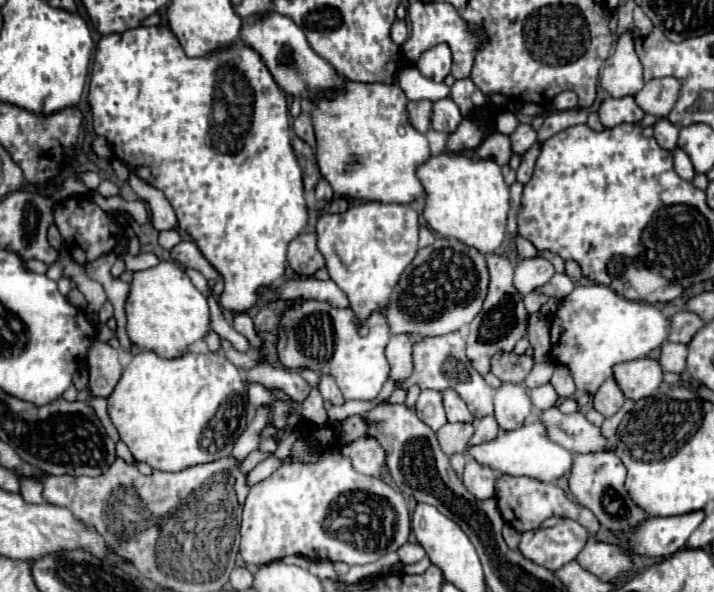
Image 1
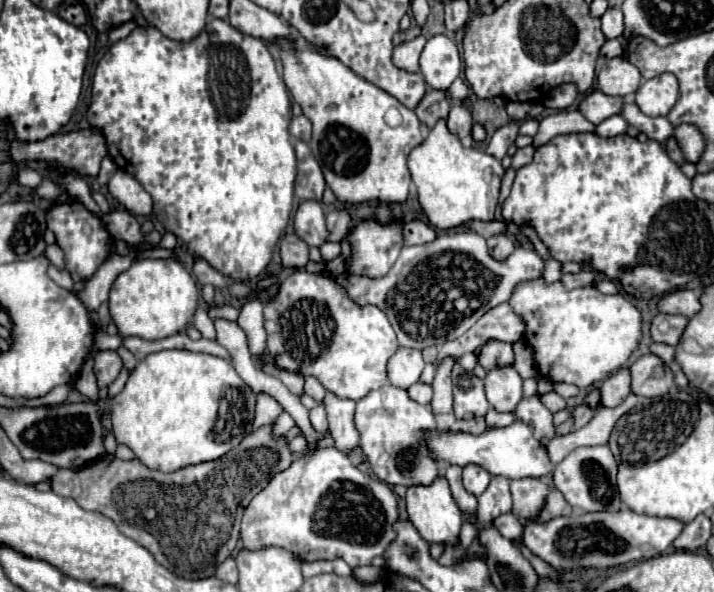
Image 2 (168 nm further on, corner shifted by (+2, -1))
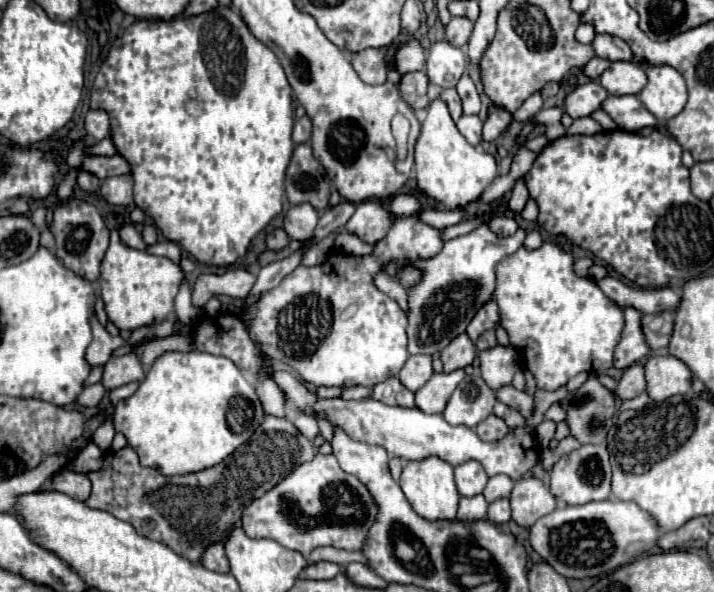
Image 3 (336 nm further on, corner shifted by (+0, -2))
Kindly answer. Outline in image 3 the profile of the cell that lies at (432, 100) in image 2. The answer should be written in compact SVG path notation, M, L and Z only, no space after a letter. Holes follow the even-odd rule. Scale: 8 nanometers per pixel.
M445 90L443 94L441 94L441 98L447 102L447 106L449 106L449 112L451 112L451 116L453 116L453 120L457 122L461 116L463 116L463 108L461 108L461 98L459 98L459 94L457 94L457 90Z

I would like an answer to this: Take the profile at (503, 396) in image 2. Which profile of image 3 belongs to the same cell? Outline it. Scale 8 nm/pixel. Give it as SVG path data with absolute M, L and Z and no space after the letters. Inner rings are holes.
M493 346L489 350L479 352L481 362L481 378L495 390L503 384L511 384L515 370L519 368L517 352L507 346Z

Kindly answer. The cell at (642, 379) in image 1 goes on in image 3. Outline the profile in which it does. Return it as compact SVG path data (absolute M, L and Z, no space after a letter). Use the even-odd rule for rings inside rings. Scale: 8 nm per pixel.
M651 356L645 364L647 394L655 402L663 402L675 394L691 390L693 374L685 362L675 356Z

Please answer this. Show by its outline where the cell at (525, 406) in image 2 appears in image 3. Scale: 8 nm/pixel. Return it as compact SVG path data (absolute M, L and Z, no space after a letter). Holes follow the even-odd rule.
M501 386L499 390L495 390L495 396L497 396L499 402L503 402L503 404L507 404L507 406L519 410L519 412L523 412L525 418L533 410L533 398L527 396L525 392L521 392L521 390L513 388L513 386Z

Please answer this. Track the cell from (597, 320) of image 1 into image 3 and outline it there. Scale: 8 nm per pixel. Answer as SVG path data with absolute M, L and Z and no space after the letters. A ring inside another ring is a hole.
M543 242L537 250L521 246L495 266L497 286L493 300L499 306L499 324L507 330L511 346L519 352L523 368L533 374L537 388L541 390L557 390L579 372L607 372L613 366L613 350L623 330L623 310L615 308L615 304L607 300L595 280L577 276L573 272L573 262L575 256L571 250L565 250L557 242Z

